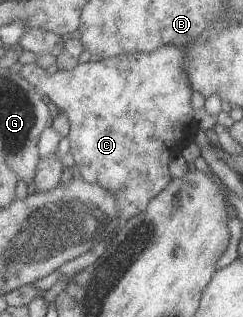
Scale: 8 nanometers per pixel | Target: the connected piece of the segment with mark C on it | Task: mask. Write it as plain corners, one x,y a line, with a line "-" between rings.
165,46
153,53
132,53
78,64
70,71
58,69
53,75
48,75
46,69
35,64
21,68
21,73
34,83
36,89
68,117
71,124
70,153
75,159
75,167
87,183
99,184
116,193
116,215
122,223
145,213
151,202
170,186
174,179
171,163
181,156
186,142
192,141
200,129
194,119
195,109
192,109
193,89
189,73
185,71
186,54
181,46

